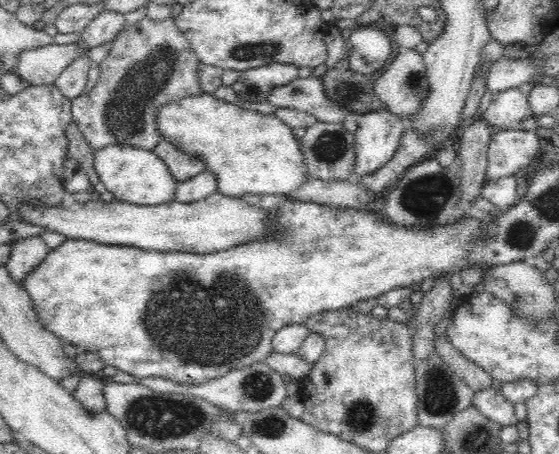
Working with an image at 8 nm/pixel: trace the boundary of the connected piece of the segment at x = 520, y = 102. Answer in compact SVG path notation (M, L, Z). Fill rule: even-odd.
M519 88L505 89L493 95L492 102L483 114L492 130L513 130L524 119L533 116L527 95Z

